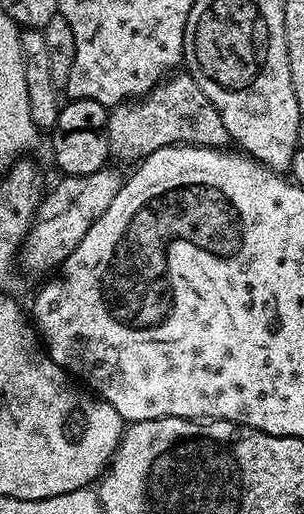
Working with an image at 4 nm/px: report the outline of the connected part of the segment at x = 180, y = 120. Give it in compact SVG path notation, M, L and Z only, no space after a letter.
M177 72L166 77L144 98L121 102L109 110L107 124L109 137L109 157L115 163L136 164L151 152L168 146L216 146L225 148L231 139L223 116L203 96L203 88L187 72Z

